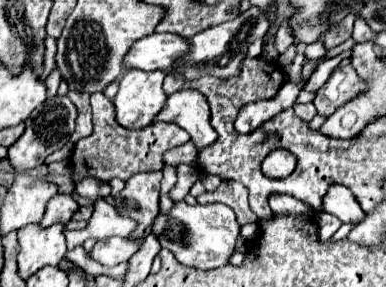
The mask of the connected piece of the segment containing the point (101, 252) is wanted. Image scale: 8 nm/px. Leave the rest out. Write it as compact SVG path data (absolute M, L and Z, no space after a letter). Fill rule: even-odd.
M152 224L146 227L144 235L140 239L130 239L130 237L108 237L102 241L96 241L94 249L92 249L92 259L104 263L104 265L120 265L124 261L128 261L140 247L142 241L146 239L146 235L152 233Z

